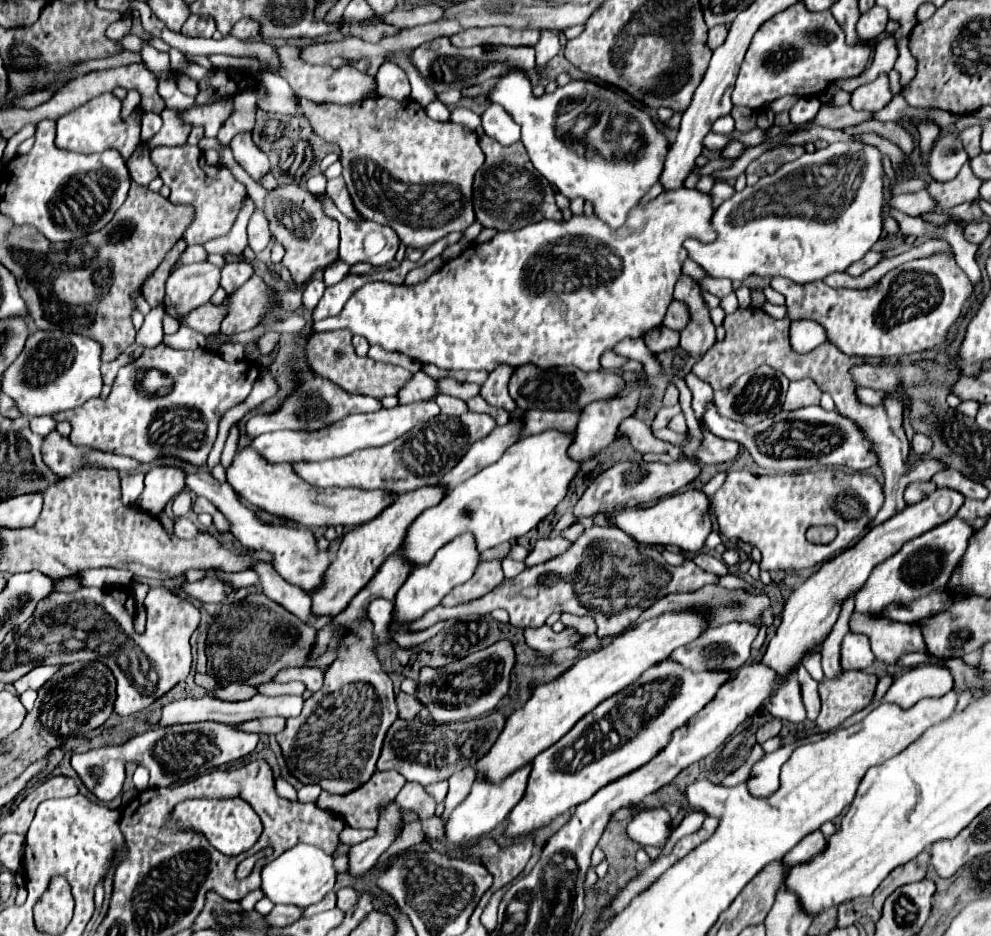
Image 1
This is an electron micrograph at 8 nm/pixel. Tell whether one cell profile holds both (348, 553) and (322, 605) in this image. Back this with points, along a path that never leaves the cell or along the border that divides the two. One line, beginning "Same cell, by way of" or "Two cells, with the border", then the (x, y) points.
Same cell, by way of (339, 579)

